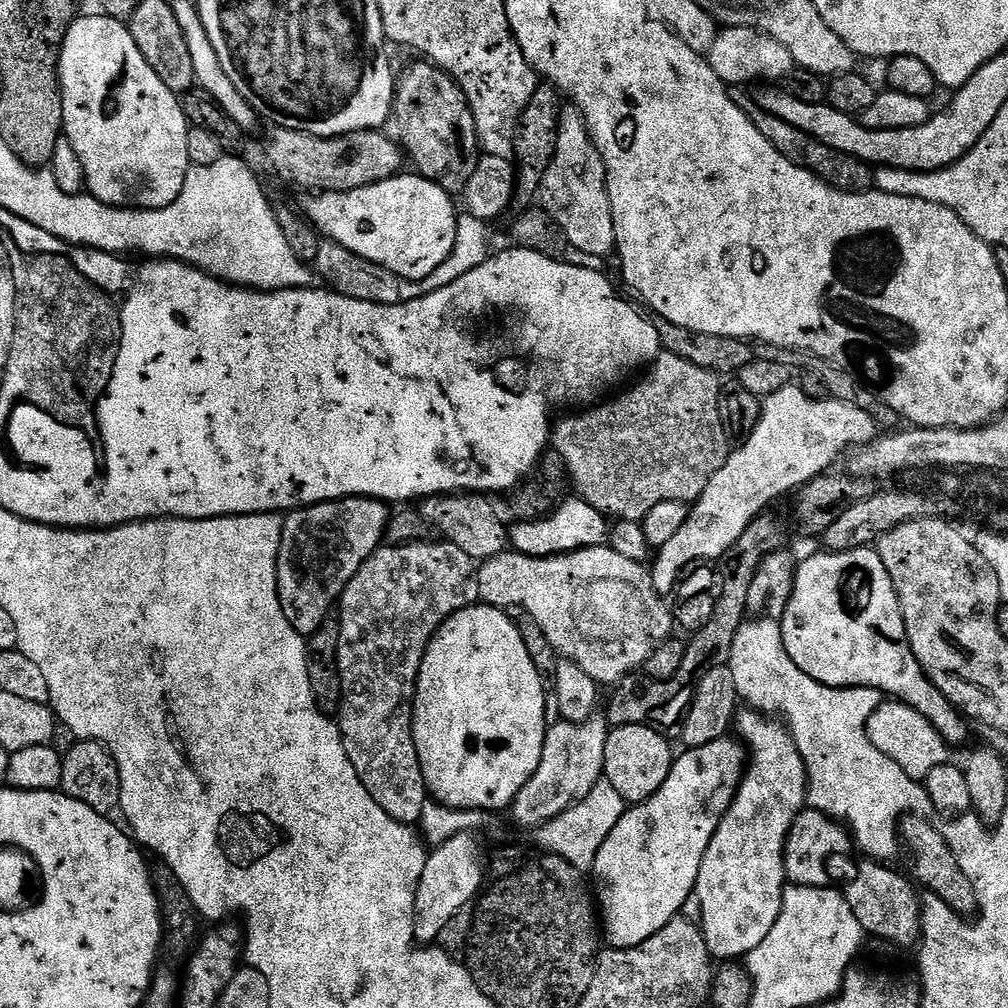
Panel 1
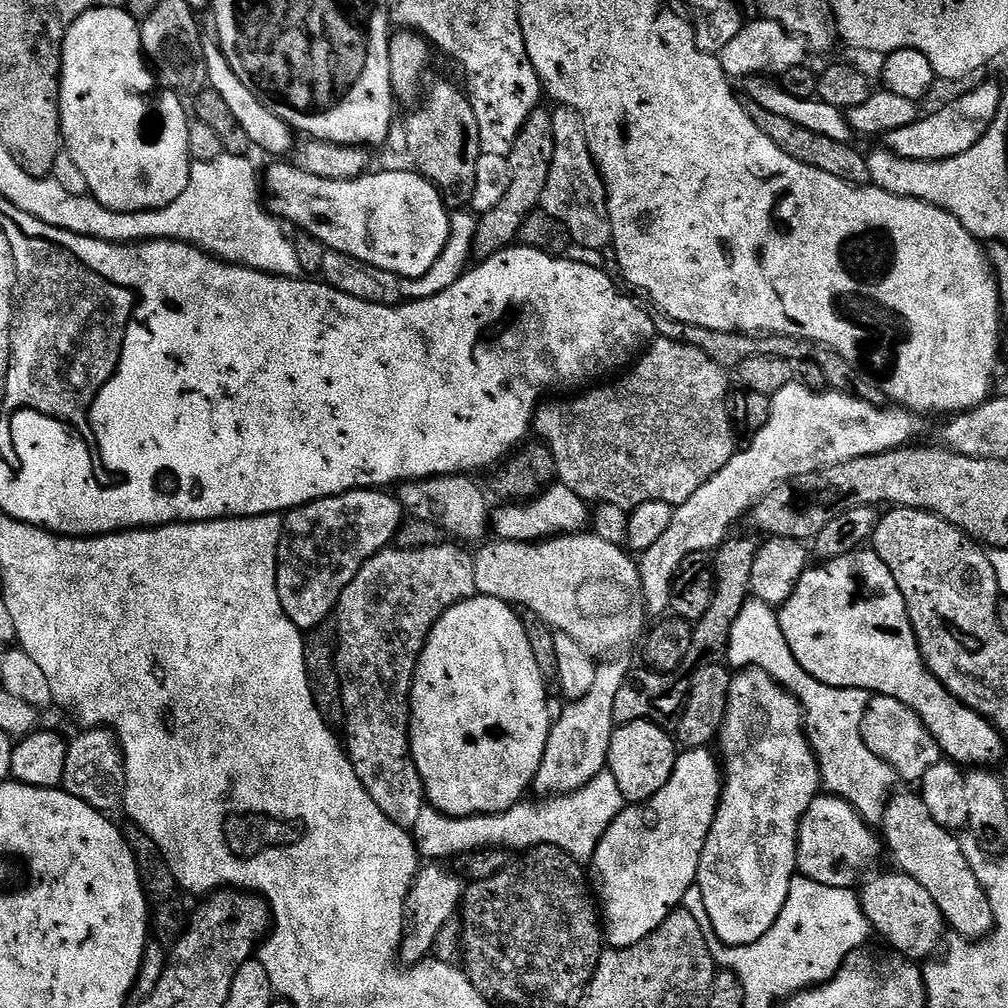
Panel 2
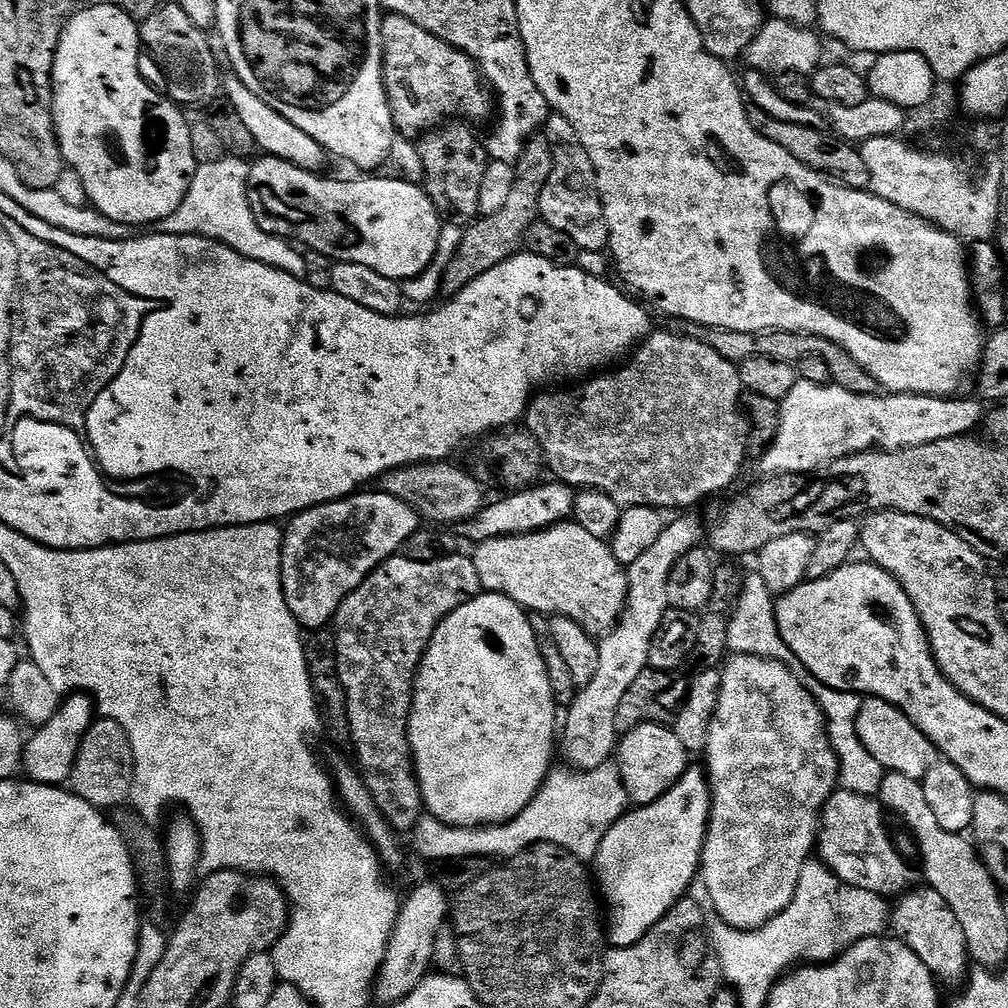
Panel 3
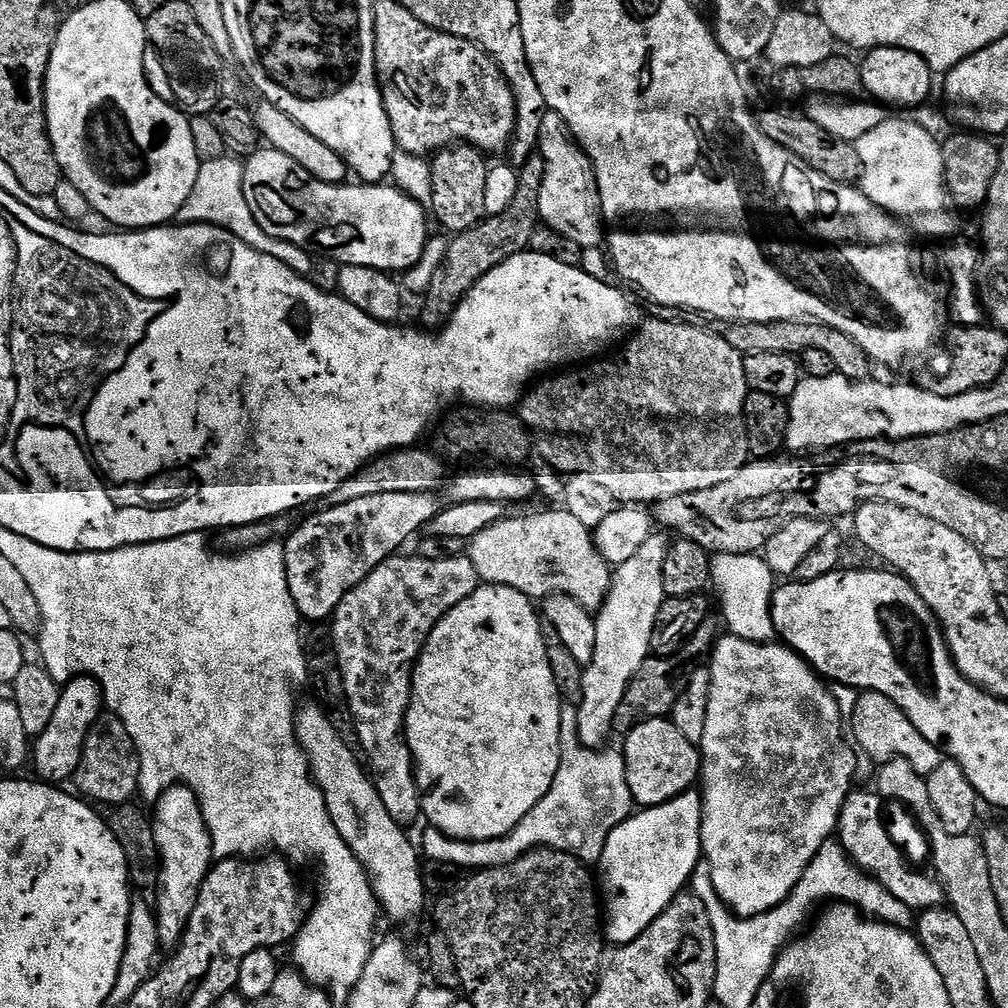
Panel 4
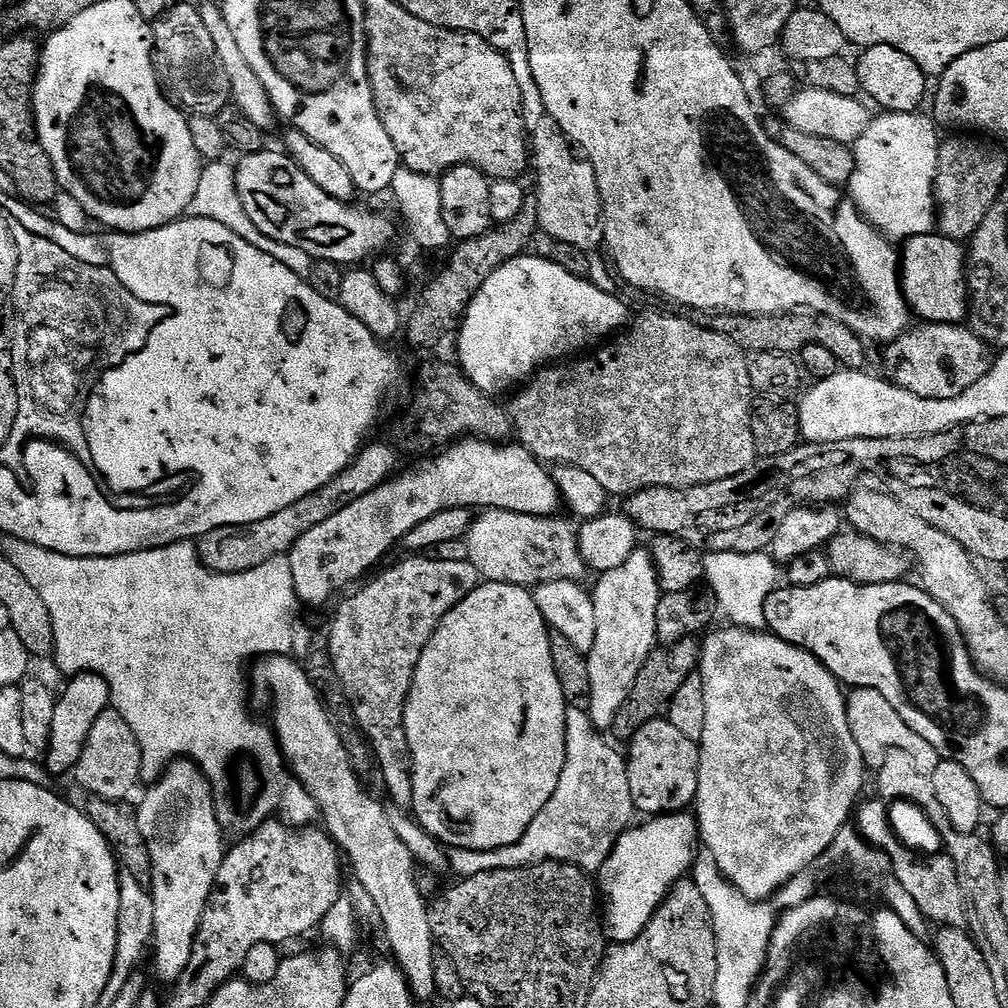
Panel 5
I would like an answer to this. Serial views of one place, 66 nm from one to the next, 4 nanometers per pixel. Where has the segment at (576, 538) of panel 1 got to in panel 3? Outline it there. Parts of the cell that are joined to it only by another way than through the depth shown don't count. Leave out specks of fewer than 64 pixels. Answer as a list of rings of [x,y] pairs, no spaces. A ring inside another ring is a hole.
[[[537,482],[530,488],[521,488],[511,494],[504,494],[501,500],[485,503],[484,507],[459,525],[458,532],[473,545],[485,544],[499,536],[524,536],[527,532],[540,532],[554,524],[563,524],[573,515],[576,497],[567,484]]]

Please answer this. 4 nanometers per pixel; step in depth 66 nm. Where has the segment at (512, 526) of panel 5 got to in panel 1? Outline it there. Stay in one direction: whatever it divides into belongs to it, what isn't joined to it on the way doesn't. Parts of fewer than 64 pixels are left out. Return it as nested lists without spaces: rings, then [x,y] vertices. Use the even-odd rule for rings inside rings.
[[[609,546],[579,548],[561,556],[527,556],[505,550],[479,565],[476,581],[483,603],[530,614],[542,634],[546,634],[548,645],[590,674],[600,686],[615,685],[635,673],[657,646],[673,635],[674,617],[669,605],[660,601],[661,593],[652,585],[649,569],[643,563],[622,557]]]

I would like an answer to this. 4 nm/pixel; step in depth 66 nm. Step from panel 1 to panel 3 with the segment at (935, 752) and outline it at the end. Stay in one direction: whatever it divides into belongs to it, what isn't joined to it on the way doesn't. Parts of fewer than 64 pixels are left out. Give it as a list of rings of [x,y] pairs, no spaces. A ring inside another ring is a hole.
[[[876,696],[861,699],[856,729],[862,746],[866,746],[874,762],[882,765],[885,772],[906,774],[906,778],[923,781],[924,776],[930,774],[930,770],[934,770],[934,766],[942,759],[930,738],[926,738],[926,734],[922,734],[922,730],[918,730],[918,726],[914,726],[906,714],[902,714],[902,710]]]

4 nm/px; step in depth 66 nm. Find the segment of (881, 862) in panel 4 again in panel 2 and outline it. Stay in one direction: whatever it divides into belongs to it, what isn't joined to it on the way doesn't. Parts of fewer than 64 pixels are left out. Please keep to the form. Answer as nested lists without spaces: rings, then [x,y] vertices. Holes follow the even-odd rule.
[[[821,794],[810,802],[796,831],[797,873],[823,884],[836,884],[836,864],[844,863],[848,868],[864,868],[882,856],[882,840],[874,833],[873,825],[867,824],[854,810],[850,802],[837,796]]]

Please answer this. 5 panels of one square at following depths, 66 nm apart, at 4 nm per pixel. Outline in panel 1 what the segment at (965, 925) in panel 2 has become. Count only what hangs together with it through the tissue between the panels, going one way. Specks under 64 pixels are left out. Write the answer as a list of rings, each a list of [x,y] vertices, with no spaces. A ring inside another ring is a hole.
[[[908,814],[899,821],[898,840],[908,851],[908,868],[911,879],[919,882],[933,895],[944,900],[955,912],[970,914],[977,909],[976,895],[972,890],[972,883],[962,874],[962,868],[952,853],[952,846],[946,842],[943,831],[939,827],[935,828],[930,821],[924,820],[923,815]],[[904,843],[904,844],[903,844]],[[912,871],[912,872],[911,872]],[[919,881],[919,882],[918,882]]]

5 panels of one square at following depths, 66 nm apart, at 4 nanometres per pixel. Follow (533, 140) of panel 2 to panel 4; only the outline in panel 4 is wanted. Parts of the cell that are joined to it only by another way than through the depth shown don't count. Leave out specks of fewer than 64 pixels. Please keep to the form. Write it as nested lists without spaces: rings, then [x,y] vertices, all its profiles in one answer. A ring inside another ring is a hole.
[[[533,154],[518,171],[520,174],[518,194],[514,198],[514,202],[510,204],[509,209],[504,210],[502,214],[498,214],[497,216],[489,216],[481,220],[478,226],[474,226],[470,230],[455,233],[448,240],[448,249],[444,255],[442,266],[438,266],[437,272],[434,273],[434,279],[431,280],[427,292],[423,293],[422,296],[422,300],[424,300],[423,327],[425,329],[439,329],[447,321],[448,317],[452,315],[452,311],[462,302],[462,298],[466,298],[468,291],[483,276],[490,274],[490,270],[494,270],[494,266],[506,262],[506,258],[514,258],[514,254],[529,251],[528,243],[530,242],[530,238],[542,224],[538,198],[540,197],[540,187],[542,186],[542,178],[544,177],[544,159],[538,154]]]

